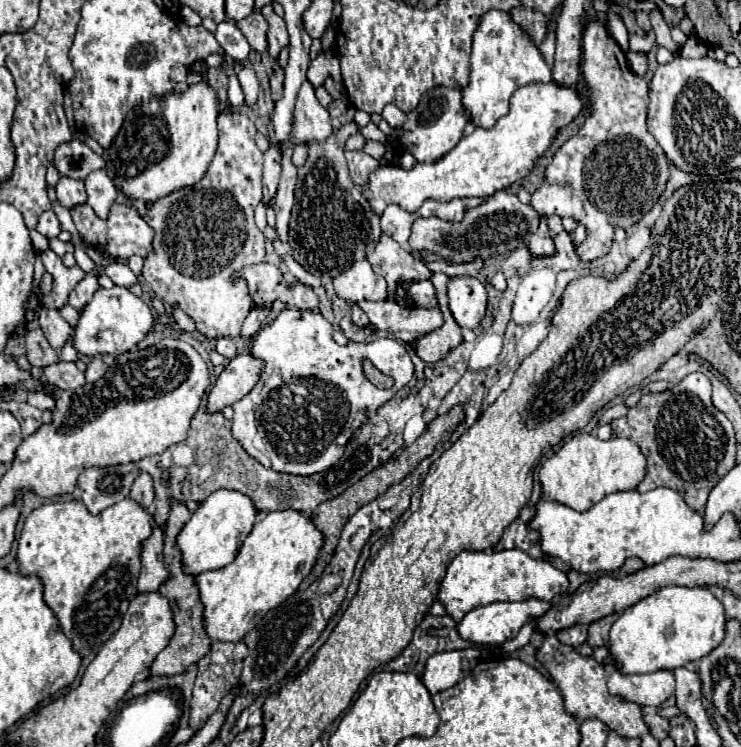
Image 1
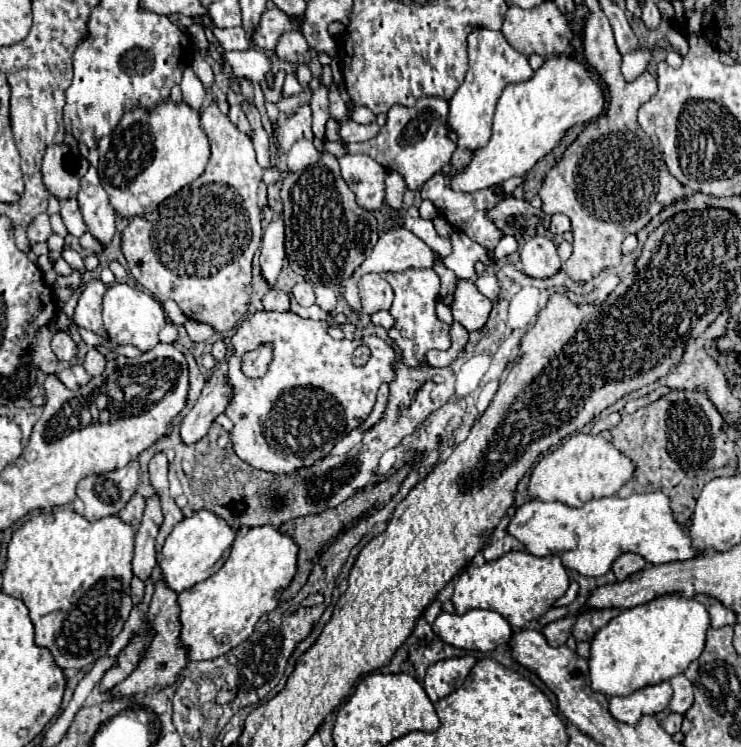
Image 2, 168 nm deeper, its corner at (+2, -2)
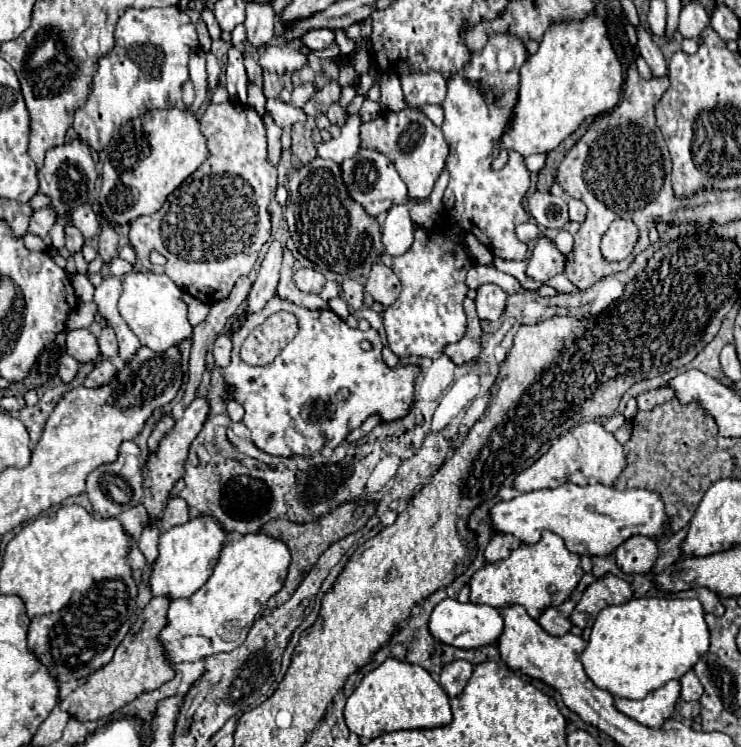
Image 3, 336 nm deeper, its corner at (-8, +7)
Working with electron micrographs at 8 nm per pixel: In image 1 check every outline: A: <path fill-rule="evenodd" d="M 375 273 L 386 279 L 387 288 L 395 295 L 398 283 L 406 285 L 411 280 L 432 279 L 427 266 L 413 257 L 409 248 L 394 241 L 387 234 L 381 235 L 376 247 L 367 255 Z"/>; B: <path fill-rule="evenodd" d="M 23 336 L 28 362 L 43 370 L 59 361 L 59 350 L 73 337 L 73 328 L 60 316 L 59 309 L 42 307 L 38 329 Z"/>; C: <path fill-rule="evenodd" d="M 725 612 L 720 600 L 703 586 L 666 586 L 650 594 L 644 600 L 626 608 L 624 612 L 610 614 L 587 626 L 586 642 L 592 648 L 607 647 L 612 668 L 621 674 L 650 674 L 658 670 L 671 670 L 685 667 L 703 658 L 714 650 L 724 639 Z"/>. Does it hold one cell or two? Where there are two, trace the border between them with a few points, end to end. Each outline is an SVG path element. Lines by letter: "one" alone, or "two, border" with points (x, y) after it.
A: one
B: two, border (38, 327), (43, 332), (47, 342), (58, 352)
C: two, border (621, 613), (609, 628), (607, 646)

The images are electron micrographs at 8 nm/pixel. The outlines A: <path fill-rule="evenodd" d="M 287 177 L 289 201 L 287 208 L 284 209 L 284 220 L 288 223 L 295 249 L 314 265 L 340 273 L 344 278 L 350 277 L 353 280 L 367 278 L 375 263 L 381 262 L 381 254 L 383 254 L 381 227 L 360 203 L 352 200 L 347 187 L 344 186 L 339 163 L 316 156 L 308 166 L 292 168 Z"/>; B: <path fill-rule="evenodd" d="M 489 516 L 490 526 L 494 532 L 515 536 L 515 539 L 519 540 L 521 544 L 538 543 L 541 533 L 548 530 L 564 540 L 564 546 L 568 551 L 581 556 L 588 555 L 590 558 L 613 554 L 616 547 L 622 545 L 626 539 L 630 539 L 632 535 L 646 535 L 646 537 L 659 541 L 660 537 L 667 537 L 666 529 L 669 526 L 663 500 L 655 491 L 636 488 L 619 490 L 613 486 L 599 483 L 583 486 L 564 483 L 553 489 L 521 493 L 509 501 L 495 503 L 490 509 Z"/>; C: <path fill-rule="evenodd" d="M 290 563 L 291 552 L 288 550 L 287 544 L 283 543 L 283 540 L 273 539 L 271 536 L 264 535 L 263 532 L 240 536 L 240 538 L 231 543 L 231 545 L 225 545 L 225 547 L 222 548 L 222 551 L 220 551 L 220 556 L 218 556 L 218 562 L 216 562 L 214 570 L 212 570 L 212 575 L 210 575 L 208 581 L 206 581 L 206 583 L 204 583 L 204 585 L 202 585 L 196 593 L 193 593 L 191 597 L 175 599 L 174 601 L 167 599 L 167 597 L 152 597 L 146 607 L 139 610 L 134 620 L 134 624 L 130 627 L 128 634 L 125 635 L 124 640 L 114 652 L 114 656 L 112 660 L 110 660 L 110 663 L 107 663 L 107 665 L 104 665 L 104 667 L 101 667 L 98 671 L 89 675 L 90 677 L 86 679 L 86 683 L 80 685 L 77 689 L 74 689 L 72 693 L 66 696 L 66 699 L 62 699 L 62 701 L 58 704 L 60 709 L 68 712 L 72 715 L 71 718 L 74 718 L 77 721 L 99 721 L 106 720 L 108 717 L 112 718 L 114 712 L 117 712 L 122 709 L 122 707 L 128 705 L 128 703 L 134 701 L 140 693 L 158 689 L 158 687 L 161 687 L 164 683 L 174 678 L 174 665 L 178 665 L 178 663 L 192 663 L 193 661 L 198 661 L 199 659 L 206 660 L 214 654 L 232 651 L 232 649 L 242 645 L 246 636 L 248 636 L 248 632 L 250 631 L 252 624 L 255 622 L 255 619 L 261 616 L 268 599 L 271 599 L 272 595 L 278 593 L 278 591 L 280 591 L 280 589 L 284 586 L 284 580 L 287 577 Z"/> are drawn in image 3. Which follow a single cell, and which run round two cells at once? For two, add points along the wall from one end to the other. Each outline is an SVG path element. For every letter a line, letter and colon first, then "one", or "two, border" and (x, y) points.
A: one
B: one
C: two, border (171, 601), (167, 607), (165, 625), (157, 634), (157, 638), (165, 657), (173, 666)

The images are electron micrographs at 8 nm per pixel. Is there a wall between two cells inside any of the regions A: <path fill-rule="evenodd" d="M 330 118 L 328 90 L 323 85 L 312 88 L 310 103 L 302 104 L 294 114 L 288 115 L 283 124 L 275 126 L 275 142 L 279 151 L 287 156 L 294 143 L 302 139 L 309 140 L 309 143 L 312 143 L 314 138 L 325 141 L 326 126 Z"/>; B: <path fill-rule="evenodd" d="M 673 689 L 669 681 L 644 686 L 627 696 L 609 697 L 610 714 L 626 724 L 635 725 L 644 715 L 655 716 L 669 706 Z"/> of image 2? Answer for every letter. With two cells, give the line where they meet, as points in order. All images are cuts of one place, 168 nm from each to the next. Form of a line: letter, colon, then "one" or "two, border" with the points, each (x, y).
A: two, border (309, 103), (312, 115), (311, 131), (314, 137)
B: one

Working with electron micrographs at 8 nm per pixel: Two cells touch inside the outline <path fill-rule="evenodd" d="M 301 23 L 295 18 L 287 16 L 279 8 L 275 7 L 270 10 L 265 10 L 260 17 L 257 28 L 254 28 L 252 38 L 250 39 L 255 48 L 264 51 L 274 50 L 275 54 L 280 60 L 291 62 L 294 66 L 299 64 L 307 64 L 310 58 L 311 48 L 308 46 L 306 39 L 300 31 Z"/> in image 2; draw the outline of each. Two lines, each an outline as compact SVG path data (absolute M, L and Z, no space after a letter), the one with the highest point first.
M277 7L267 9L260 17L257 28L254 28L250 41L259 50L272 51L284 32L299 30L300 25L299 21Z
M299 29L284 32L278 39L274 52L280 60L291 62L294 66L297 66L299 64L307 64L311 48Z

